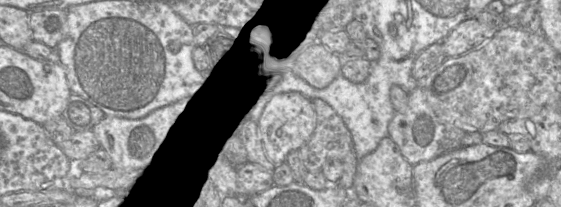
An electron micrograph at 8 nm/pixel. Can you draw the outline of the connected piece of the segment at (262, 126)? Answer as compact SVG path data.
M283 92L273 96L258 120L258 128L268 159L274 165L286 161L291 151L299 150L306 144L316 128L317 115L311 99L299 92Z

